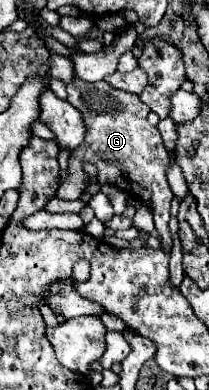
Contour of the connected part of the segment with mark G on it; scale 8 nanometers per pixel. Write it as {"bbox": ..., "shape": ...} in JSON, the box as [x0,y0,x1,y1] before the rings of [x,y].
{"bbox":[57,78,173,251],"shape":[[[73,78],[73,82],[67,86],[67,102],[75,106],[85,124],[85,142],[73,150],[73,156],[69,158],[69,172],[67,178],[61,182],[57,198],[61,200],[73,200],[75,186],[79,186],[79,168],[81,160],[93,162],[99,168],[99,182],[111,182],[113,186],[119,186],[121,190],[127,190],[131,196],[139,198],[143,204],[147,204],[153,210],[155,228],[161,235],[161,247],[170,251],[172,238],[169,231],[169,204],[173,198],[173,192],[165,178],[165,168],[171,162],[171,156],[167,154],[161,134],[155,126],[147,122],[147,106],[139,100],[137,94],[123,94],[123,90],[115,90],[111,86],[105,86],[105,80],[89,84],[79,78]]]}

